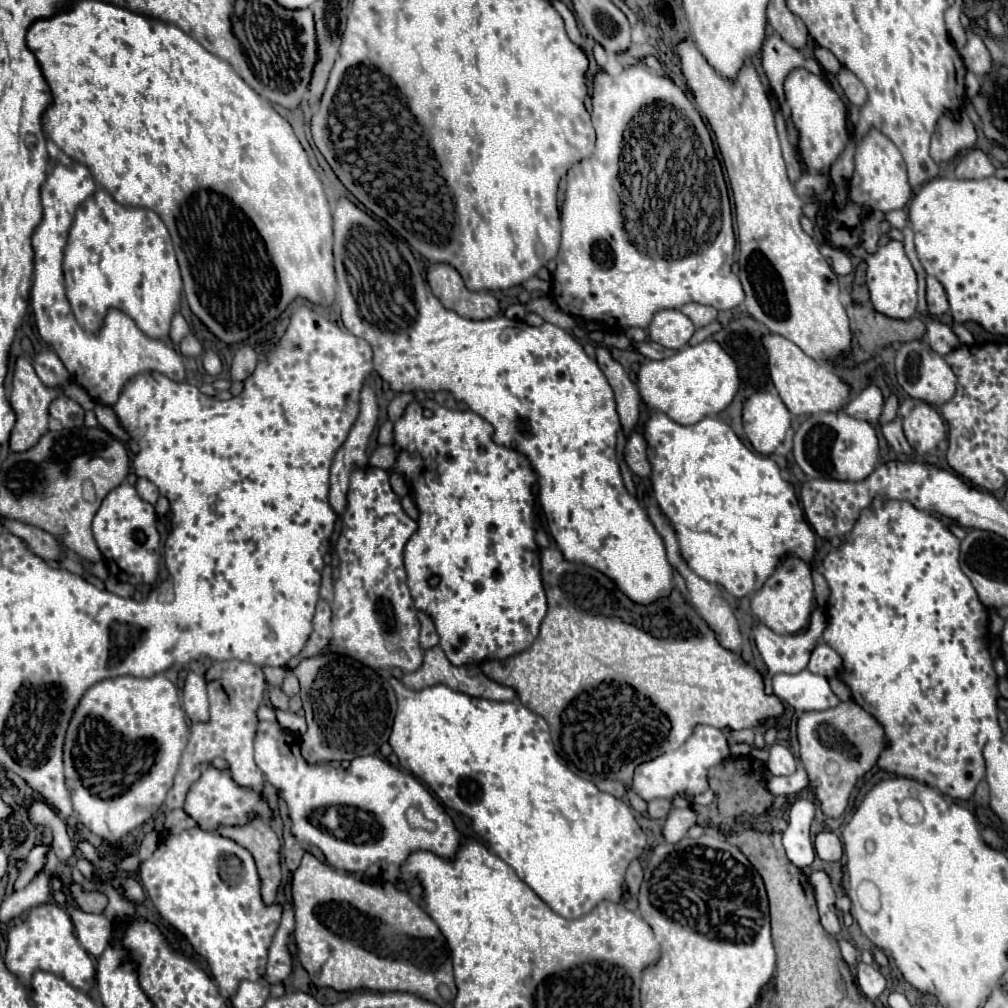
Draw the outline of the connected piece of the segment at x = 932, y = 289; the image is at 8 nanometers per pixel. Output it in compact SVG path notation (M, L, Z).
M927 277L927 305L929 305L929 313L935 315L935 317L949 311L947 293L935 277Z

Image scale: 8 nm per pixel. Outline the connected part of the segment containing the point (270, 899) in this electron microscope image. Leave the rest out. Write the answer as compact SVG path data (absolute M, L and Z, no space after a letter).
M251 817L249 823L245 825L219 827L217 831L219 835L233 839L253 855L261 879L261 897L267 905L273 905L277 897L277 887L281 883L281 865L279 865L281 845L271 827L263 819Z

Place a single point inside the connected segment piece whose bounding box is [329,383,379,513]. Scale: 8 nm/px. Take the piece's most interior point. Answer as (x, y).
(354, 451)

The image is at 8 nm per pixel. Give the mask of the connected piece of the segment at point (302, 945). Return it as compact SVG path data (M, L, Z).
M305 853L301 859L301 865L293 871L293 879L291 879L291 899L293 899L293 911L295 911L295 945L297 945L297 959L301 963L301 967L309 973L309 979L313 981L313 985L317 987L331 987L335 991L355 991L355 989L367 989L367 991L407 991L407 993L415 993L439 1007L453 1003L455 995L457 995L457 987L453 981L453 969L451 969L451 953L449 953L449 945L443 937L443 933L439 931L439 927L435 925L435 921L425 913L425 909L421 909L421 905L405 891L395 887L393 883L363 883L357 881L355 877L351 877L349 873L341 873L333 867L329 867L327 863L321 863L319 859L315 859L311 853Z

